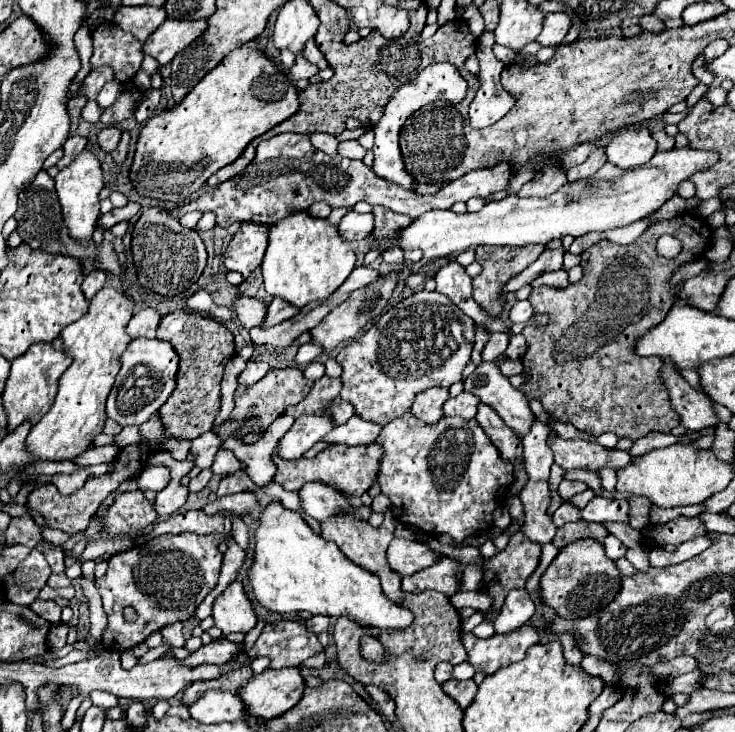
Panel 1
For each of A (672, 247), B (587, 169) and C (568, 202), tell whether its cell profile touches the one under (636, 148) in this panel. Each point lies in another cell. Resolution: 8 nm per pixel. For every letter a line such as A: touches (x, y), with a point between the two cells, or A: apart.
A: apart
B: touches (605, 154)
C: touches (631, 167)

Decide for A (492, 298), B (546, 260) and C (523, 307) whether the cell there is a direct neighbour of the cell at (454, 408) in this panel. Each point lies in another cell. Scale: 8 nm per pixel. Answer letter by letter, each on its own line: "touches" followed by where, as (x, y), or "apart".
A: apart
B: apart
C: apart

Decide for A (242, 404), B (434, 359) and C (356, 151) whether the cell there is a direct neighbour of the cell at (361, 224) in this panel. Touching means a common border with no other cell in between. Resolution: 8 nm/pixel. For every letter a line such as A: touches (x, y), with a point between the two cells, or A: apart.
A: apart
B: apart
C: apart

